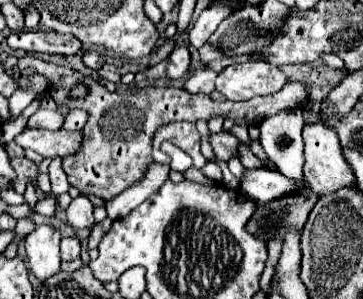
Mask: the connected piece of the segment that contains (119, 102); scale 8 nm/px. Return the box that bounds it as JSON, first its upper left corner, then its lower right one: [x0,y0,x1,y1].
[17,55,307,201]

